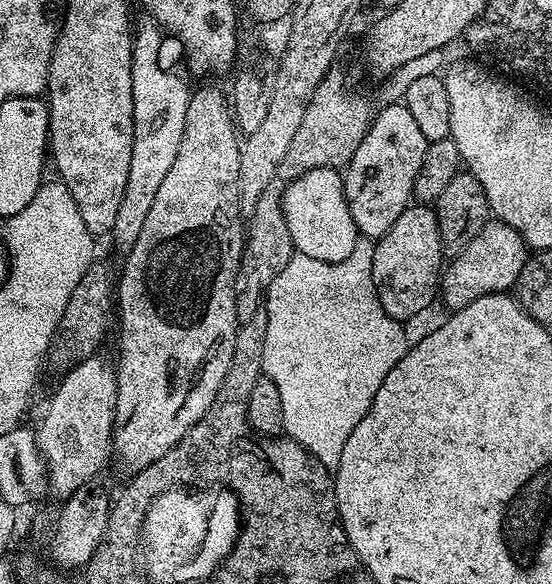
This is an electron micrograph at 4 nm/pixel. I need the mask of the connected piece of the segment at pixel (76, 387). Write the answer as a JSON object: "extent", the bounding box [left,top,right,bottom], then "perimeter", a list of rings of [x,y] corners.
{"extent":[36,354,117,498],"perimeter":[[[101,354],[86,356],[61,380],[53,392],[41,425],[36,425],[37,445],[45,458],[47,488],[50,493],[68,498],[89,484],[111,460],[113,423],[117,409],[117,373]]]}

